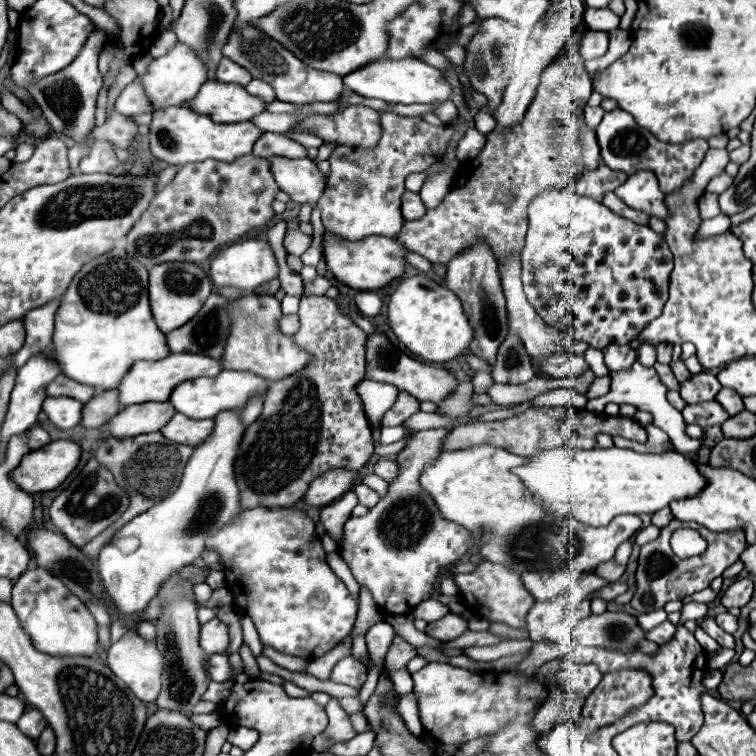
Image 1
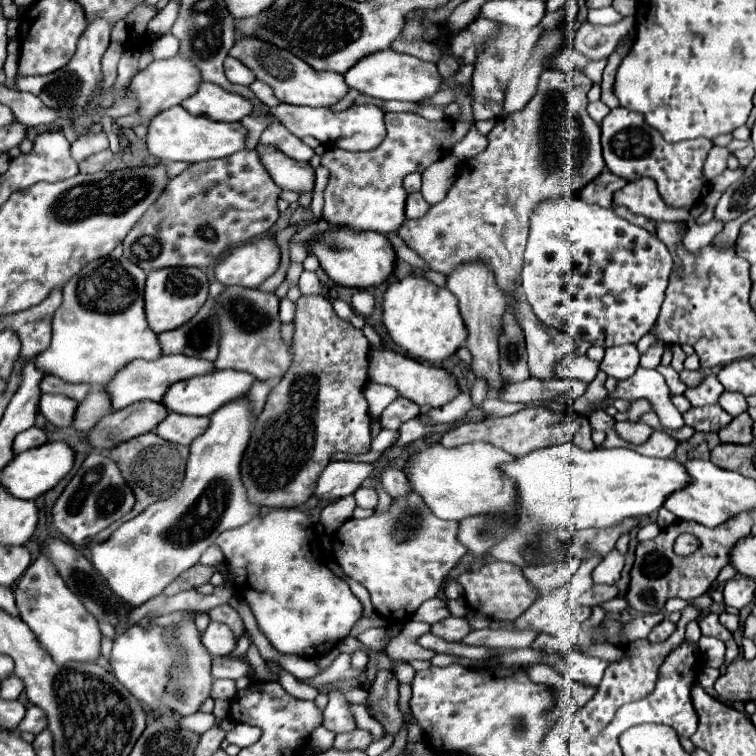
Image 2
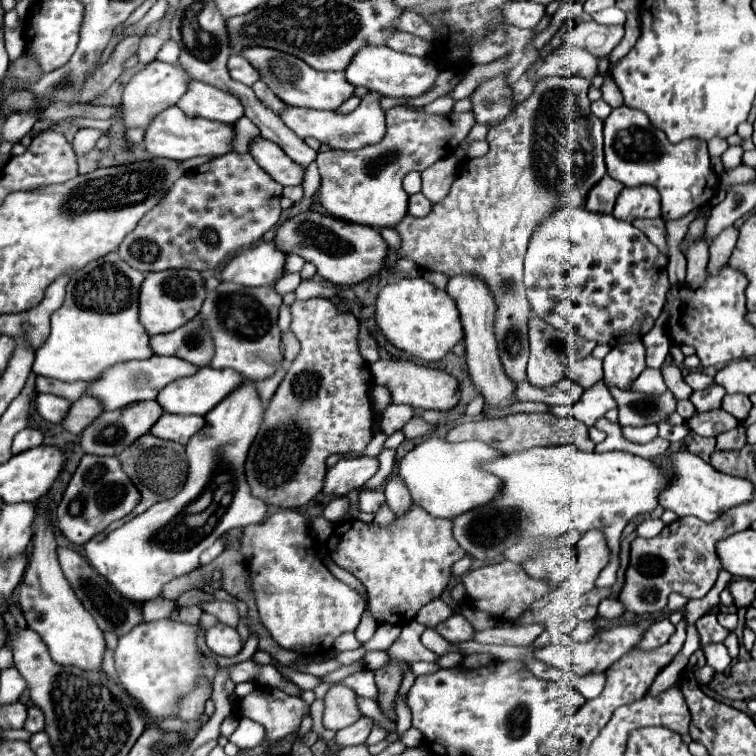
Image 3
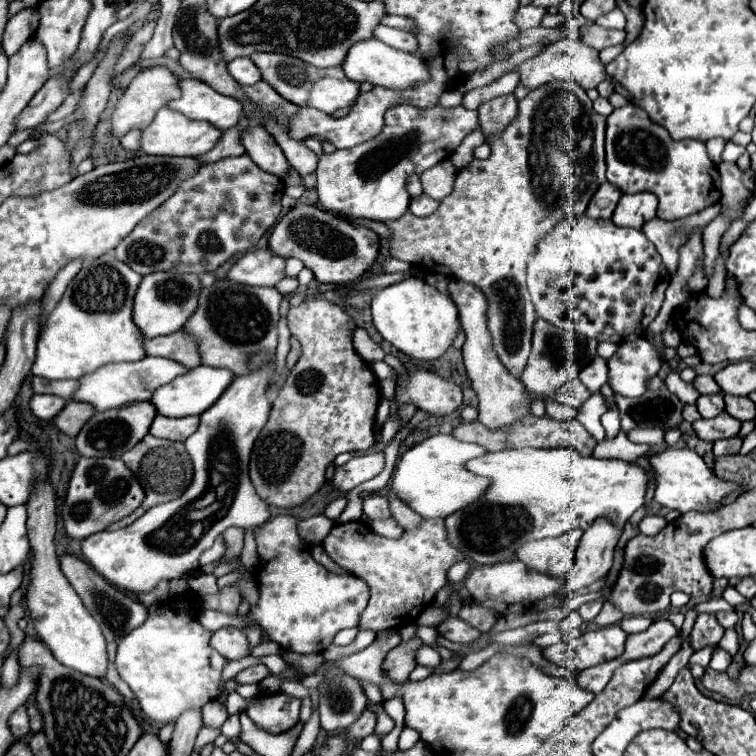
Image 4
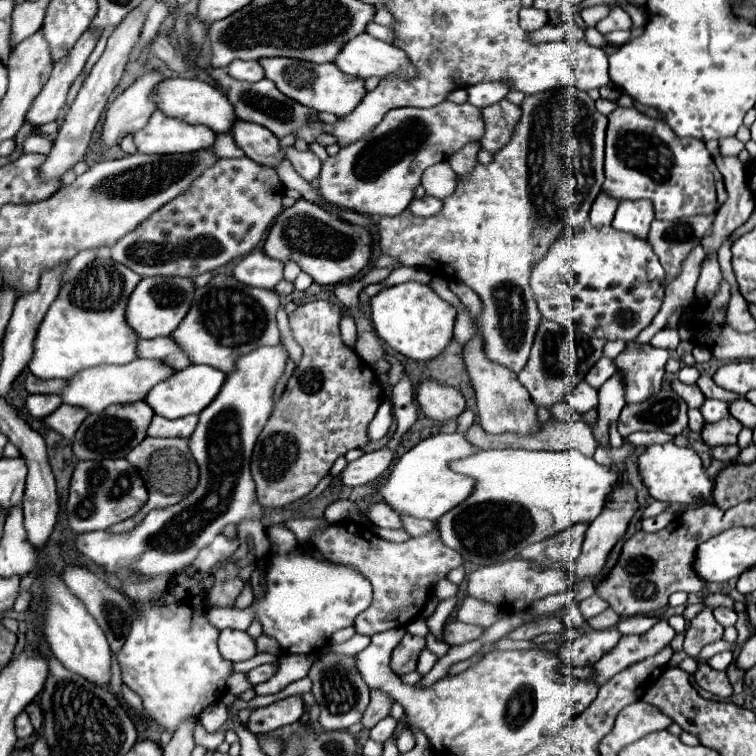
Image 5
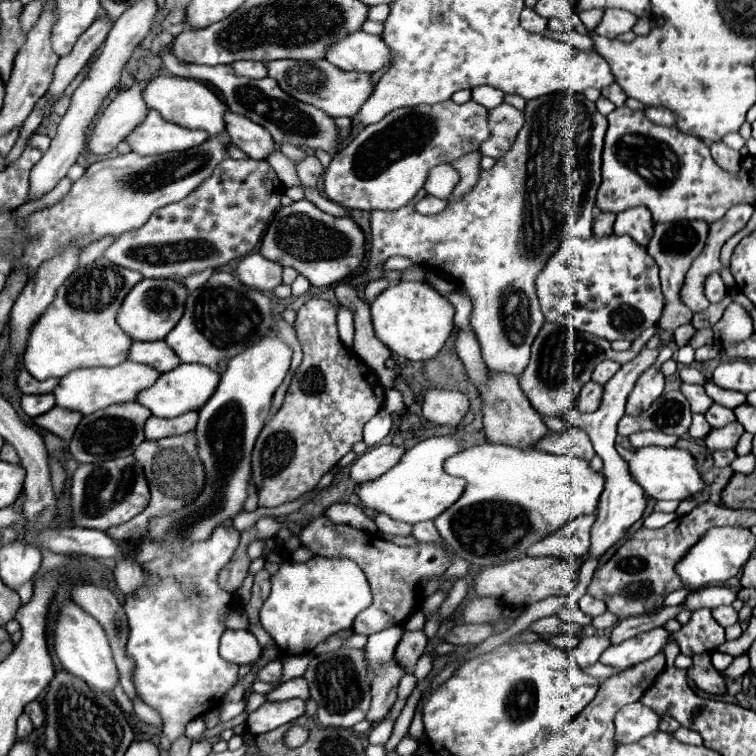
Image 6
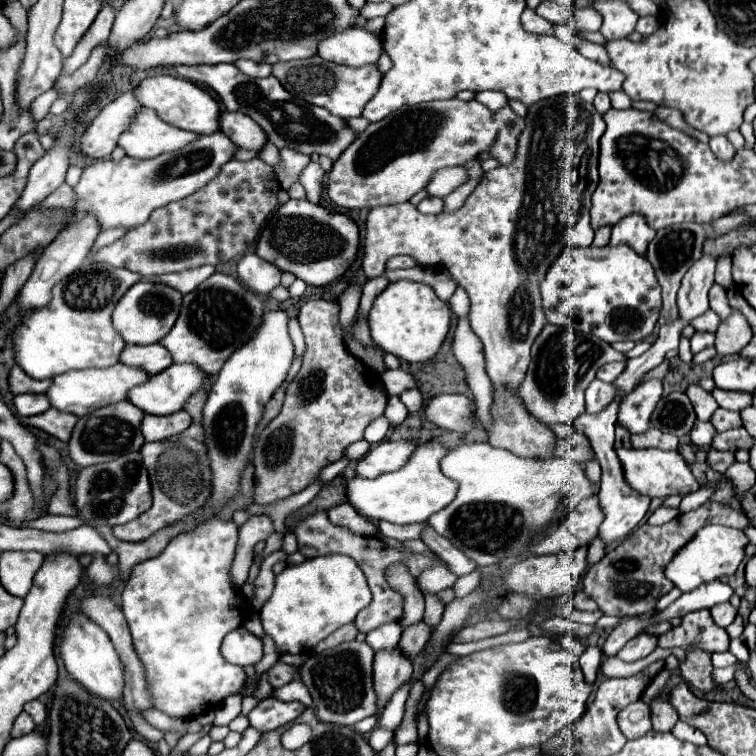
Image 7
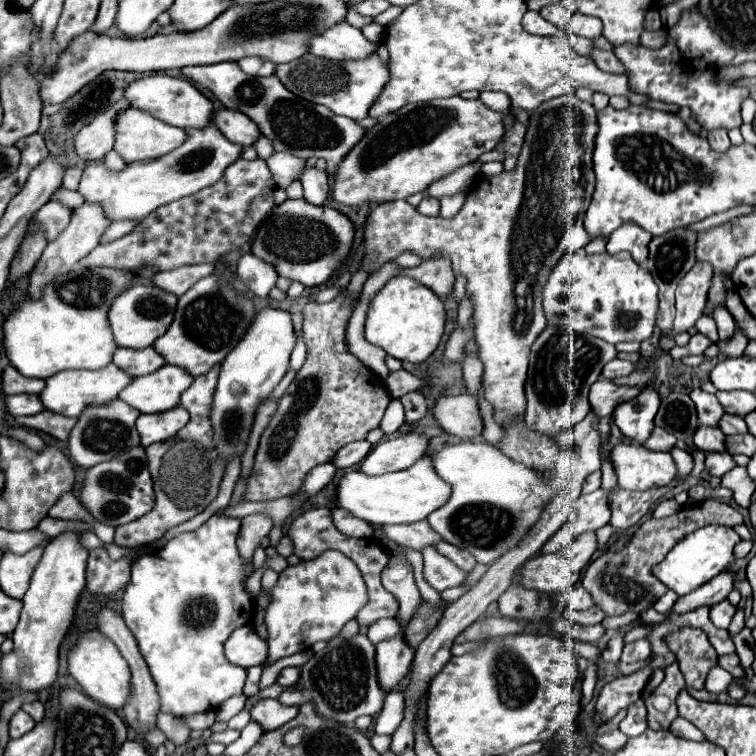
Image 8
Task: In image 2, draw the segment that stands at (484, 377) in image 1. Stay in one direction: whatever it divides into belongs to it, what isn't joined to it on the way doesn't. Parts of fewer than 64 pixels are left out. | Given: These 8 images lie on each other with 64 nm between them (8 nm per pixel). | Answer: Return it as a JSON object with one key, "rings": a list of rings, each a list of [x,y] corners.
{"rings":[[[477,378],[475,380],[475,383],[471,389],[471,398],[474,408],[481,407],[483,401],[487,398],[488,386],[485,384],[487,383],[481,378]]]}

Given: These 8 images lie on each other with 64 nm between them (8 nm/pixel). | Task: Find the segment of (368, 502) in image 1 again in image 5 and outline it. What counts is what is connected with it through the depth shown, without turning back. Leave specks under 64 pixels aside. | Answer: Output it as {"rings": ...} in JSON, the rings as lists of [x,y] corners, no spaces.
{"rings":[[[370,502],[368,504],[368,520],[382,528],[402,528],[400,518],[386,502]]]}

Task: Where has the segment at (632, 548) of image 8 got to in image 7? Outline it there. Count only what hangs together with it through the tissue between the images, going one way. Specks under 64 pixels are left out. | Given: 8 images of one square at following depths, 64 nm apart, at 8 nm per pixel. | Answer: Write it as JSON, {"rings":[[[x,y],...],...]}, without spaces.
{"rings":[[[708,500],[698,510],[680,514],[662,526],[642,524],[616,550],[608,552],[598,564],[594,564],[586,572],[586,576],[582,580],[584,592],[598,602],[598,606],[604,614],[610,614],[610,616],[626,618],[626,616],[654,614],[656,602],[674,588],[672,580],[666,578],[664,568],[674,558],[674,554],[684,544],[688,544],[694,538],[694,534],[706,524],[724,524],[724,526],[746,528],[746,526],[750,526],[750,518],[742,510],[734,510],[730,506]]]}

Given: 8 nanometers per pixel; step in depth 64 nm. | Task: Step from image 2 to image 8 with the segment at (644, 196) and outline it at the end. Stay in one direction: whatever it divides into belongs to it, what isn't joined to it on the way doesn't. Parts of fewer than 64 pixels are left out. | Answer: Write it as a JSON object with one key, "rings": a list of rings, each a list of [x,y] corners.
{"rings":[[[626,222],[616,232],[610,234],[606,250],[608,252],[622,252],[622,250],[626,250],[626,252],[632,254],[632,258],[638,264],[642,264],[648,258],[648,242],[650,240],[652,240],[650,232],[642,230],[634,222]]]}

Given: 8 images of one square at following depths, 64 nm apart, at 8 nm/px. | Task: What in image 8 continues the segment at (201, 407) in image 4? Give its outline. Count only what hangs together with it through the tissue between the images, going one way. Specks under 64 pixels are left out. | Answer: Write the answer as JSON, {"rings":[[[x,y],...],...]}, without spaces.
{"rings":[[[162,366],[154,374],[134,378],[134,382],[120,392],[120,400],[130,404],[132,408],[140,408],[140,412],[156,414],[172,410],[180,404],[182,392],[194,382],[194,376],[186,368]]]}

